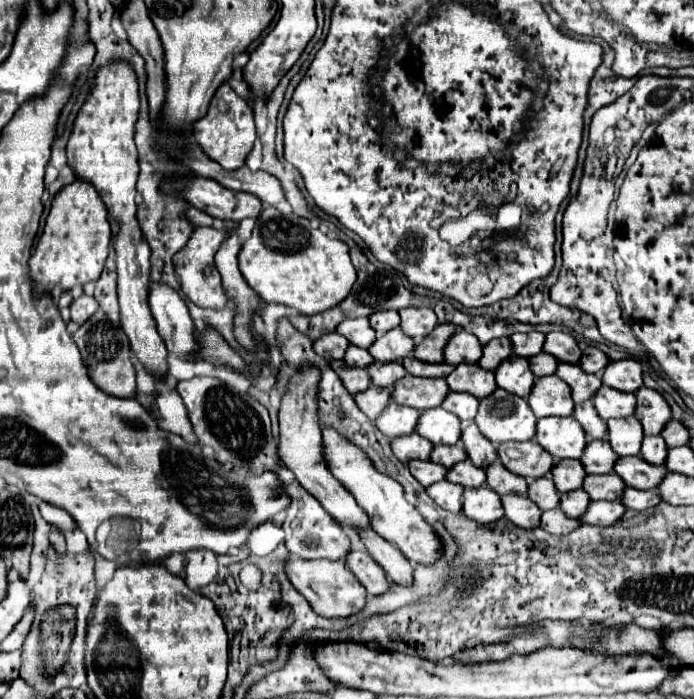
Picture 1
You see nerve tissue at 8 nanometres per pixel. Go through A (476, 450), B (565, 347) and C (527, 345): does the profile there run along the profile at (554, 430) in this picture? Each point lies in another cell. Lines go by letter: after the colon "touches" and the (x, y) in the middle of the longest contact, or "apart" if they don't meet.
A: apart
B: apart
C: apart

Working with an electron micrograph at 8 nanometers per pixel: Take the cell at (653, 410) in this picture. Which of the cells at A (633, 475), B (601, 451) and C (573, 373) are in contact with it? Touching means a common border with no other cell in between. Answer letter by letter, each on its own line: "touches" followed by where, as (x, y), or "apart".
A: apart
B: apart
C: apart

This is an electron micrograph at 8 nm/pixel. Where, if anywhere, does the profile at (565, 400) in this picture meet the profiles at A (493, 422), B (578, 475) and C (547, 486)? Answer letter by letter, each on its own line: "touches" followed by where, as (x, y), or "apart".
A: touches (531, 409)
B: apart
C: apart

